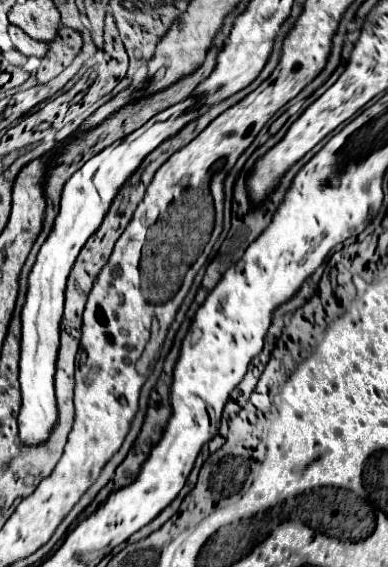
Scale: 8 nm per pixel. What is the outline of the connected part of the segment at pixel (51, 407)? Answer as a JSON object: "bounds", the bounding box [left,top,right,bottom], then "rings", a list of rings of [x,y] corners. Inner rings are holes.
{"bounds":[19,97,203,447],"rings":[[[187,97],[177,105],[171,105],[169,109],[157,113],[151,117],[143,127],[133,131],[131,135],[115,141],[113,145],[105,147],[101,153],[91,157],[67,183],[61,195],[61,211],[55,219],[53,231],[43,243],[37,263],[29,275],[29,291],[27,301],[21,311],[23,321],[23,337],[21,337],[21,393],[23,393],[23,405],[19,413],[19,441],[25,447],[41,445],[49,439],[53,427],[59,421],[59,409],[55,401],[55,363],[57,363],[57,351],[59,351],[59,325],[63,317],[63,303],[65,303],[65,283],[69,277],[69,271],[85,245],[85,241],[99,229],[103,217],[109,211],[111,201],[115,199],[117,191],[123,187],[125,179],[129,179],[143,159],[157,149],[163,141],[177,135],[185,123],[191,123],[203,113],[203,105],[197,105],[197,97]]]}

